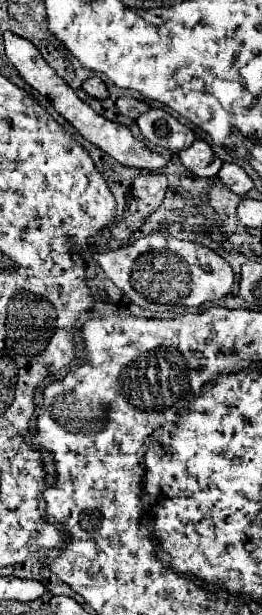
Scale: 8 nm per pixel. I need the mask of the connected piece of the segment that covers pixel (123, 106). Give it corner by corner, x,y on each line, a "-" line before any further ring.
129,95
119,97
119,99
115,101
115,107
117,107
117,111
119,111
121,115
125,115
125,117
129,117
129,119
133,119
133,121
135,121
141,113
145,113
145,111
149,109
149,105
147,105
145,101
139,101
139,99
129,97

